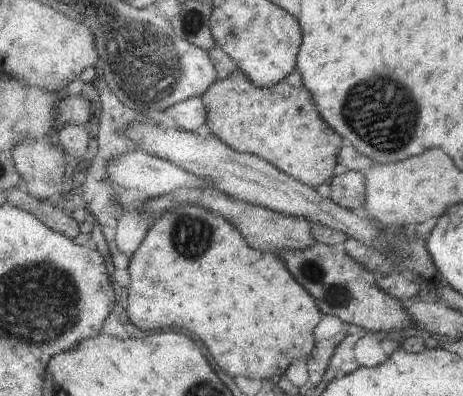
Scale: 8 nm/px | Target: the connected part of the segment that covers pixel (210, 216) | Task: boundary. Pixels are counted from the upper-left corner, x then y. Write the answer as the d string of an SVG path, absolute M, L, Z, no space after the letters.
M179 206L171 212L167 212L163 218L157 220L157 224L151 228L149 236L139 246L139 250L130 260L128 272L130 273L130 285L128 286L128 314L135 326L143 328L143 330L157 330L157 328L185 328L193 334L197 334L207 346L209 352L213 354L213 358L217 360L217 364L229 372L231 376L244 376L252 380L275 380L279 376L287 374L287 370L303 358L310 358L316 348L315 329L324 317L324 312L319 308L314 297L307 292L295 278L293 274L287 270L285 262L273 254L273 252L257 252L255 248L251 248L247 240L238 228L235 228L229 220L225 220L223 216L217 216L205 208L200 206Z

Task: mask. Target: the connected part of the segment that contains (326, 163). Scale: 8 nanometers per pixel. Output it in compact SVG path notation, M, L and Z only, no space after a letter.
M237 70L229 78L217 80L201 100L207 108L206 124L210 132L237 152L257 154L281 172L313 188L333 176L343 138L325 124L313 102L313 94L305 85L295 88L281 82L259 88L243 71Z

